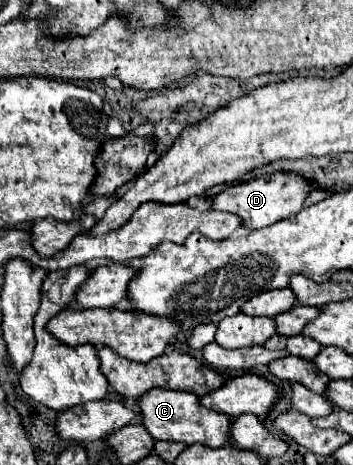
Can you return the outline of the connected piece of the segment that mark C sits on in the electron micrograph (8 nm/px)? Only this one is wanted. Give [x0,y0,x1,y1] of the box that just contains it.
[137,390,231,448]

